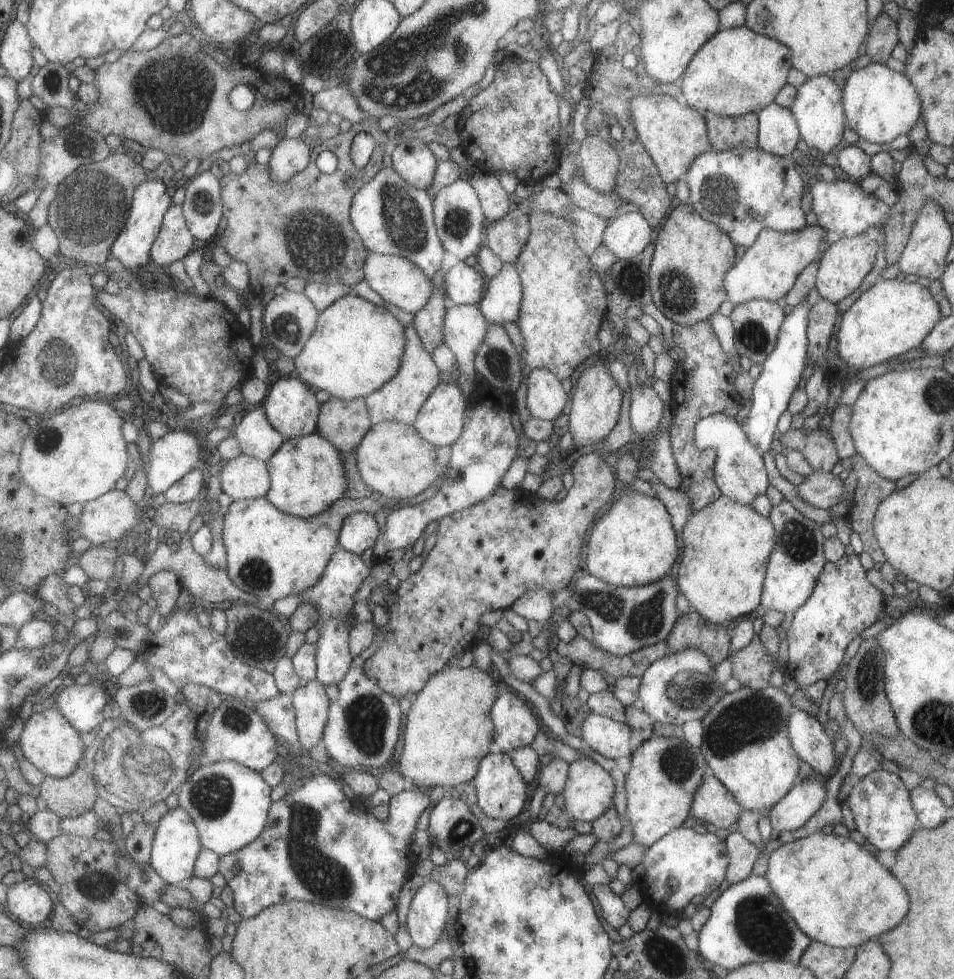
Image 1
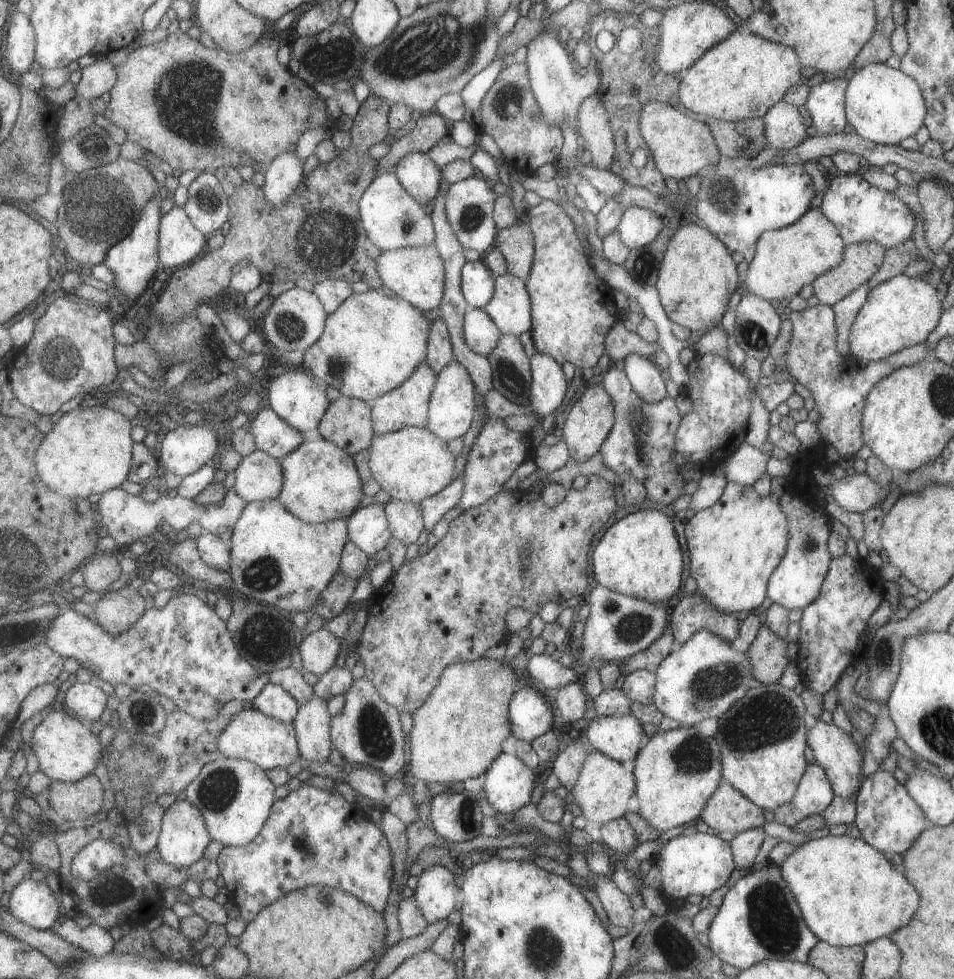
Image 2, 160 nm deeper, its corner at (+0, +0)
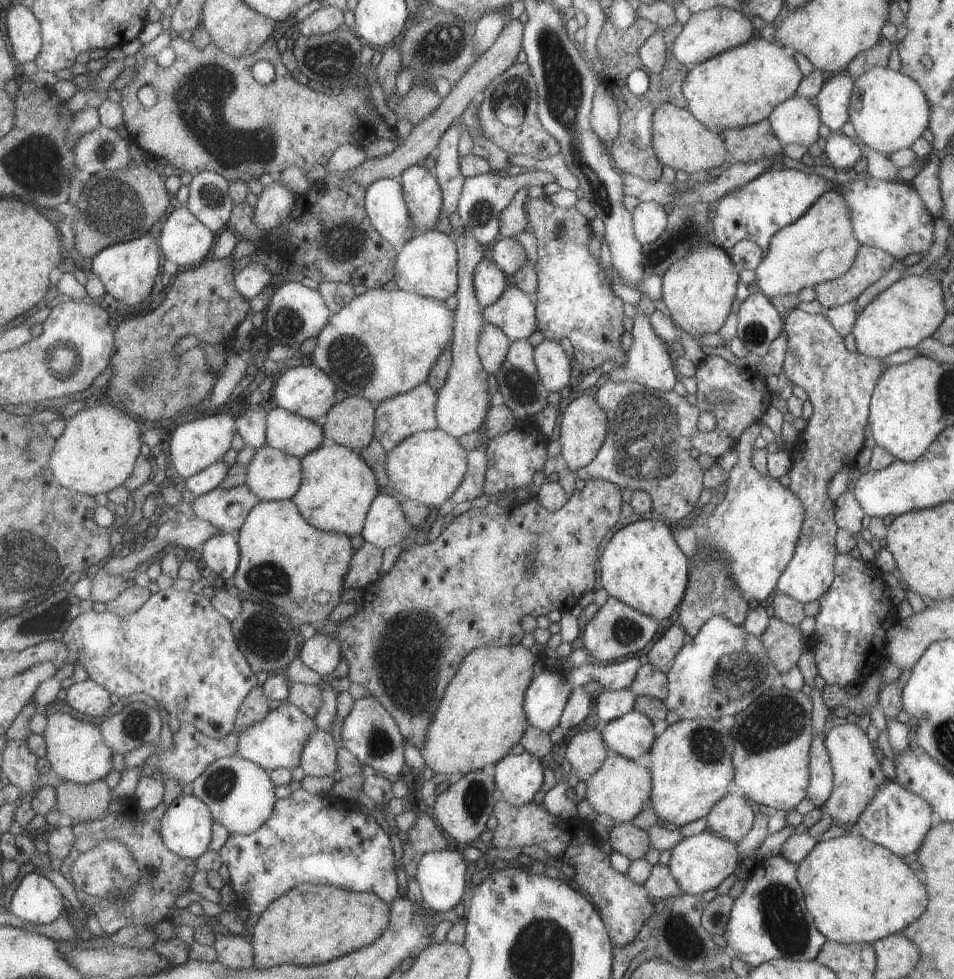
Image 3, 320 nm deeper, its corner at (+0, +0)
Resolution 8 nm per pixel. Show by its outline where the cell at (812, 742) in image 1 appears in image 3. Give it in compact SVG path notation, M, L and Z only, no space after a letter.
M846 723L832 727L827 734L823 734L823 744L830 758L833 786L831 794L819 808L823 815L832 818L834 824L846 829L856 824L859 815L887 778L875 758L872 742L858 725Z

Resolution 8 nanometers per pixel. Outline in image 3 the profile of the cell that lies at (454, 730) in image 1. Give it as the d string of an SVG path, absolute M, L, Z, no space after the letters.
M520 643L508 644L507 646L494 647L494 646L484 646L473 649L463 660L459 663L456 673L453 678L448 682L445 687L443 698L438 704L434 717L431 719L430 725L427 727L426 739L422 749L419 749L420 755L424 760L425 767L430 768L433 772L448 774L453 776L453 778L460 775L464 775L469 771L481 770L486 764L495 764L500 758L503 758L510 752L510 748L519 743L519 739L523 736L523 733L527 730L529 726L527 719L525 718L525 713L523 710L523 699L525 691L531 682L533 676L533 663L537 661L537 651L536 648L526 648Z

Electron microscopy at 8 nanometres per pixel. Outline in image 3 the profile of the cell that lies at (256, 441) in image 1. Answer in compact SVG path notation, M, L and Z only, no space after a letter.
M278 406L269 411L267 436L272 447L302 459L323 446L324 425Z

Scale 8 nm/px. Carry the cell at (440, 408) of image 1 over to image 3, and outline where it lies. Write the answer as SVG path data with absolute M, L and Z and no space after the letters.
M468 230L456 232L453 238L456 244L458 287L455 296L457 305L454 309L452 324L452 339L450 342L452 361L443 386L437 392L435 403L435 418L439 429L453 438L476 431L484 422L486 412L491 406L488 391L488 374L481 366L476 348L478 338L484 323L482 306L474 293L472 278L476 264L485 256L483 246Z

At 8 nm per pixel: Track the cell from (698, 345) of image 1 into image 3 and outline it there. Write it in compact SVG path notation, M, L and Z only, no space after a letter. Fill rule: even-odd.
M706 355L705 364L696 367L696 405L705 408L714 415L715 428L710 432L697 431L691 435L690 443L700 454L707 454L711 458L718 459L722 452L733 449L737 444L739 435L752 424L761 422L765 407L770 404L771 392L767 388L764 377L762 377L755 367L738 367L727 360L716 356ZM715 389L722 398L721 403L709 405L706 402L706 394ZM731 393L734 397L731 401L726 400L726 394Z

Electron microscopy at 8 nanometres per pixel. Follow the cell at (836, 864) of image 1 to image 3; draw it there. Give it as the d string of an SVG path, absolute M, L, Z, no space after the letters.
M857 831L815 843L809 854L797 864L796 879L805 906L816 929L827 941L836 943L872 943L877 939L901 933L927 906L925 886L915 878L902 857L884 846L863 838Z

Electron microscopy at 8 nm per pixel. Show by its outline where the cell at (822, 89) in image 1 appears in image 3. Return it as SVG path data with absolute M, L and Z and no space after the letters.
M847 74L829 75L815 95L820 121L832 131L839 131L848 120L849 101L854 80Z

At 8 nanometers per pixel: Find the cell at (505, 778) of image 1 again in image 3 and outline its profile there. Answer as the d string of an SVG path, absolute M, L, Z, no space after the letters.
M525 750L518 755L509 752L494 765L494 783L501 794L499 800L508 805L527 804L542 788L544 769L539 759Z

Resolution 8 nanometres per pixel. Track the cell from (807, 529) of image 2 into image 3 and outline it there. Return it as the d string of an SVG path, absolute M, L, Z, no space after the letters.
M791 309L782 323L782 330L786 334L787 348L785 351L782 372L795 386L800 386L806 392L812 404L812 414L807 420L807 426L797 439L791 450L791 468L789 490L801 501L804 508L804 519L794 548L793 556L787 563L785 570L779 575L775 590L785 593L800 603L818 599L834 577L834 562L836 557L834 536L839 530L834 521L834 502L827 497L827 487L839 469L854 464L856 454L865 440L865 425L868 422L868 406L873 387L881 374L881 360L874 359L861 353L847 351L843 345L843 337L829 324L823 313L810 315L800 309Z

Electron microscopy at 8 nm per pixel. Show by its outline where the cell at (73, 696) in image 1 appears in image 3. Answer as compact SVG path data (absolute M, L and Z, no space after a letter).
M88 678L86 681L74 682L69 687L67 703L83 714L106 718L110 715L111 693L107 687Z

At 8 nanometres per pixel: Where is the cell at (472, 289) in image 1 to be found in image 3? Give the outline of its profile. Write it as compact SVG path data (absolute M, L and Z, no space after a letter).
M483 257L476 264L472 283L475 296L484 307L495 302L511 282L493 259L487 260Z

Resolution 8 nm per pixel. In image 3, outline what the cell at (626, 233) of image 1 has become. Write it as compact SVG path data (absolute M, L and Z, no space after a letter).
M639 201L631 213L635 238L646 245L661 236L668 208L653 201Z

